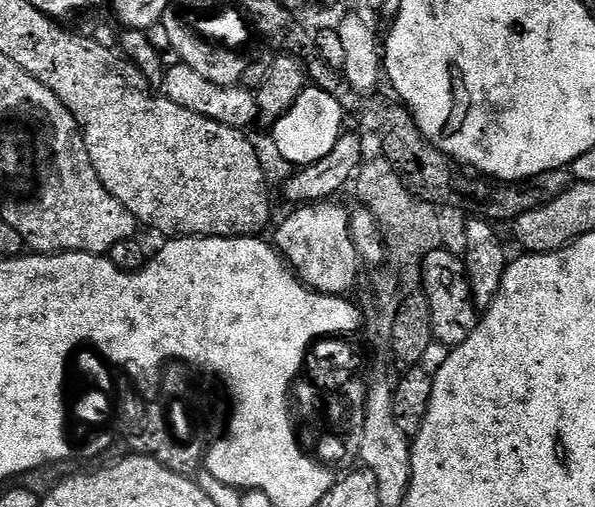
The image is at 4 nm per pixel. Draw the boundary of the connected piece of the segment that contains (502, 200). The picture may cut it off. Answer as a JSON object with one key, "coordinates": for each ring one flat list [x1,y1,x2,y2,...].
{"coordinates":[[321,59,308,60,307,75,321,91,326,91,328,98,341,108,342,112,358,115,361,118,362,132,370,131,381,142,380,154,397,170,403,185,416,199,432,203,438,209,444,209,450,203,453,207,466,207,480,218,488,219,494,225,512,224,513,220,539,209,555,195,561,195,571,186,571,175,568,170,548,171,530,179,520,179,518,183,486,181,481,177,469,179,470,172,462,169,453,160,447,158,423,133,413,120,413,114,400,102,384,103,377,97,366,97,353,90,344,74,333,67,328,67]]}

